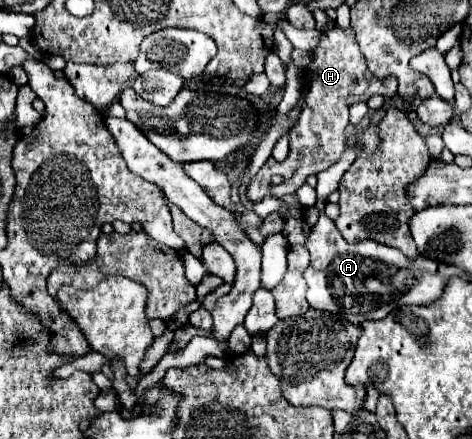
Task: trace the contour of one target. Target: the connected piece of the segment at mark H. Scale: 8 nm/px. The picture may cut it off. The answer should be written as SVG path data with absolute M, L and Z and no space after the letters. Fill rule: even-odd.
M333 28L329 32L321 34L321 42L317 50L313 52L311 66L303 72L303 86L305 86L305 104L299 114L297 124L293 126L289 138L291 138L291 152L283 162L277 162L269 158L263 168L257 172L257 176L247 186L247 200L257 204L267 194L273 194L277 198L295 194L307 180L309 174L317 174L321 170L327 170L331 164L335 164L343 150L341 150L341 134L345 134L349 124L349 106L353 102L367 102L373 94L383 94L387 98L395 96L397 82L393 78L385 78L383 86L369 86L371 74L367 72L365 58L359 54L357 42L353 42L353 30L341 30ZM271 176L283 176L283 184L273 186L271 190Z

